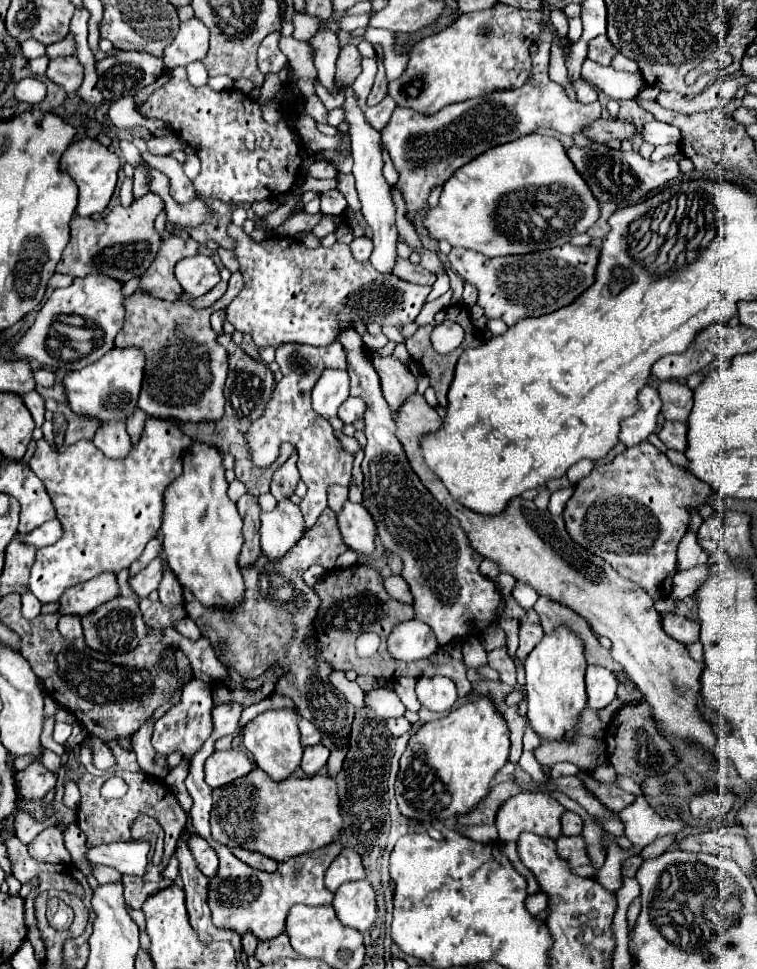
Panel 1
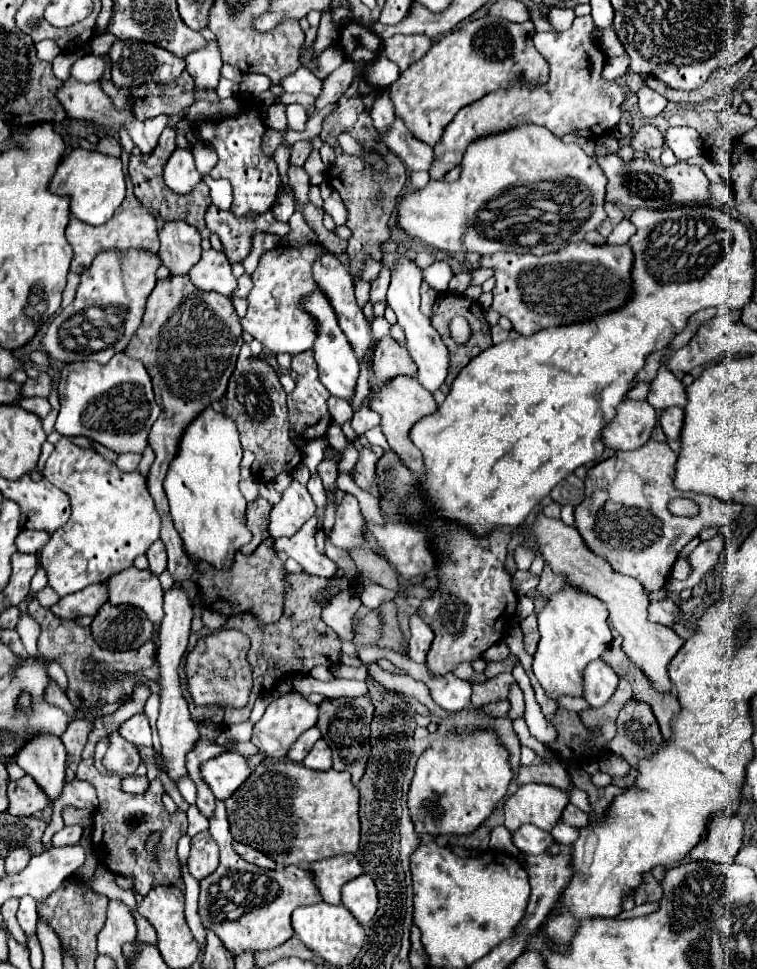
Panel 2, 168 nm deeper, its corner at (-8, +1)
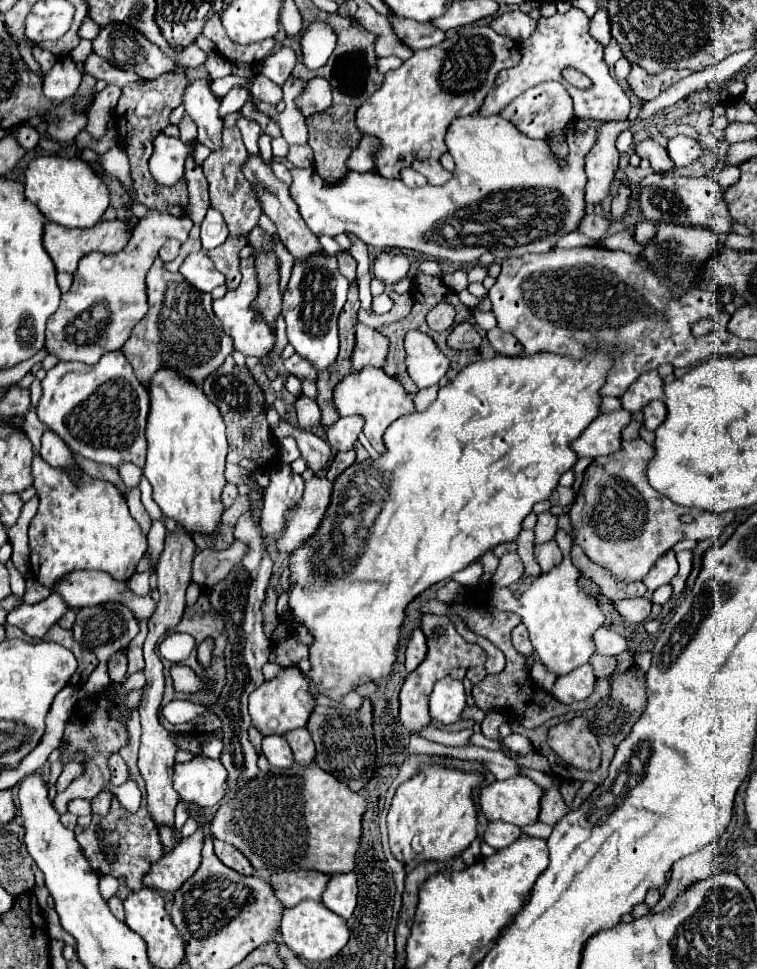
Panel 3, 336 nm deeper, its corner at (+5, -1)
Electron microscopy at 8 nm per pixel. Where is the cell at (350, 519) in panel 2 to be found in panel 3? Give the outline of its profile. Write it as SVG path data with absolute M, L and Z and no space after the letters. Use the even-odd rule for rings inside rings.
M313 476L305 484L305 494L299 508L289 516L289 526L277 540L277 550L293 552L301 548L321 526L331 502L333 484L327 478Z

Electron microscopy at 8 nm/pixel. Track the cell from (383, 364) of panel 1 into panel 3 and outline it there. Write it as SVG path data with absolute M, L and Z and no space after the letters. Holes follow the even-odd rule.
M361 322L355 328L357 332L355 332L355 350L353 350L353 370L359 372L365 366L383 368L387 360L387 338L381 332Z

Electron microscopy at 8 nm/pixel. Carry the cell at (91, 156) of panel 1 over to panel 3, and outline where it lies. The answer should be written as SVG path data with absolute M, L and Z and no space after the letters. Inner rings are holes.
M41 156L25 170L25 196L39 206L43 216L67 228L95 226L109 206L109 188L95 168L79 158Z

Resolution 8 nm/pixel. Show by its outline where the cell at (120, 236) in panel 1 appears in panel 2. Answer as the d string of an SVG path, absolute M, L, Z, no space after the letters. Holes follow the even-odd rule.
M132 208L132 210L124 210L120 214L114 214L112 220L102 224L102 226L90 226L90 224L84 224L84 222L72 218L68 228L66 228L66 238L68 238L68 242L74 250L70 270L76 272L76 274L82 274L84 270L88 270L94 256L102 250L108 250L108 248L116 248L116 250L144 248L144 250L150 250L150 252L158 252L158 246L160 246L156 218L152 214L146 214L144 208Z

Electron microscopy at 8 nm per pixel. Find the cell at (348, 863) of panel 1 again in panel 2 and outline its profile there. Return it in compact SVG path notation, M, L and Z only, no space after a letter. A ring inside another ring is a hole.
M342 854L330 860L320 860L318 864L308 864L308 870L314 876L314 884L318 884L322 900L328 904L340 904L340 888L364 872L360 862L352 854Z

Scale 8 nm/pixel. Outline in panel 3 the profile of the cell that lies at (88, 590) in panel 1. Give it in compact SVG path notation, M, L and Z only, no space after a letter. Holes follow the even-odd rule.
M51 592L51 596L43 602L37 602L33 606L29 604L19 604L9 616L7 622L21 628L25 634L33 638L41 638L57 620L69 610L69 604L57 594Z

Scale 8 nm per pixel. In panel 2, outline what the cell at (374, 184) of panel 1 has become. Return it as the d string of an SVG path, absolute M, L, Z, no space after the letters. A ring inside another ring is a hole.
M398 254L396 262L394 262L390 288L388 288L388 306L392 306L392 310L396 312L398 324L402 326L402 330L406 334L406 348L418 366L418 382L426 390L434 392L444 384L444 380L448 376L450 356L448 356L446 344L442 342L442 336L430 324L430 318L426 318L420 312L420 284L422 284L422 270L412 260L408 260L406 254Z

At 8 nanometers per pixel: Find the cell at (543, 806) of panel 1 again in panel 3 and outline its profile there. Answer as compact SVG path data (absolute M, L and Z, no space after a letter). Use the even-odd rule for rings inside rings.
M515 776L509 780L497 780L485 786L481 790L479 804L489 822L509 822L515 826L529 826L529 824L535 824L539 818L541 798L543 798L543 790L531 778Z

